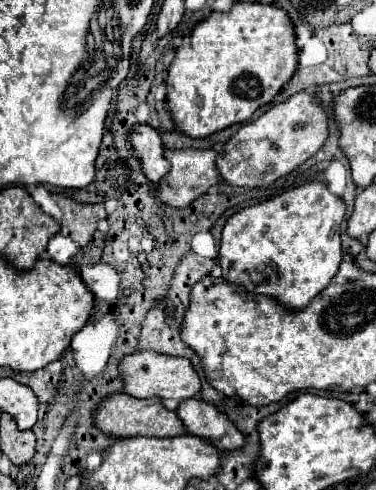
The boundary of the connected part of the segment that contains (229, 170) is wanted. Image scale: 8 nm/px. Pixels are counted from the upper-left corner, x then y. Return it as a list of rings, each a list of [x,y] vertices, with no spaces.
[[[300,91],[284,103],[270,107],[256,121],[244,123],[218,151],[216,169],[222,181],[234,187],[270,185],[312,157],[326,137],[328,117],[320,105],[320,99],[312,91]]]

